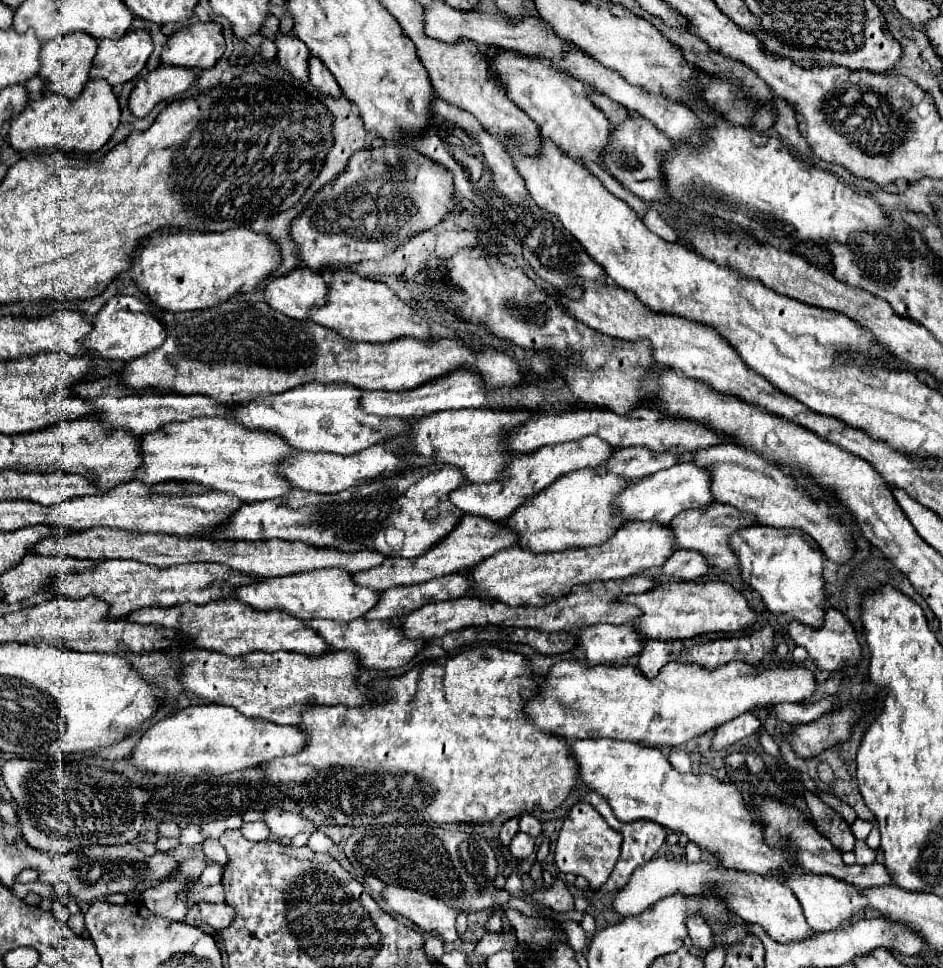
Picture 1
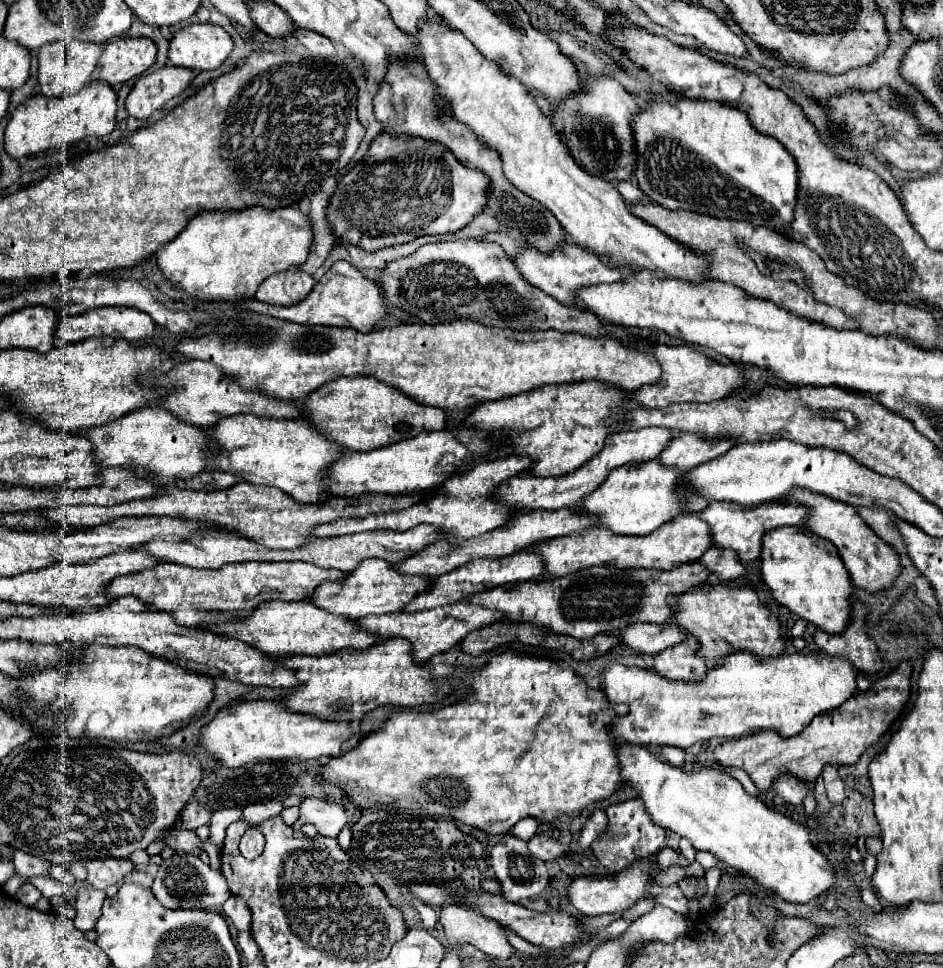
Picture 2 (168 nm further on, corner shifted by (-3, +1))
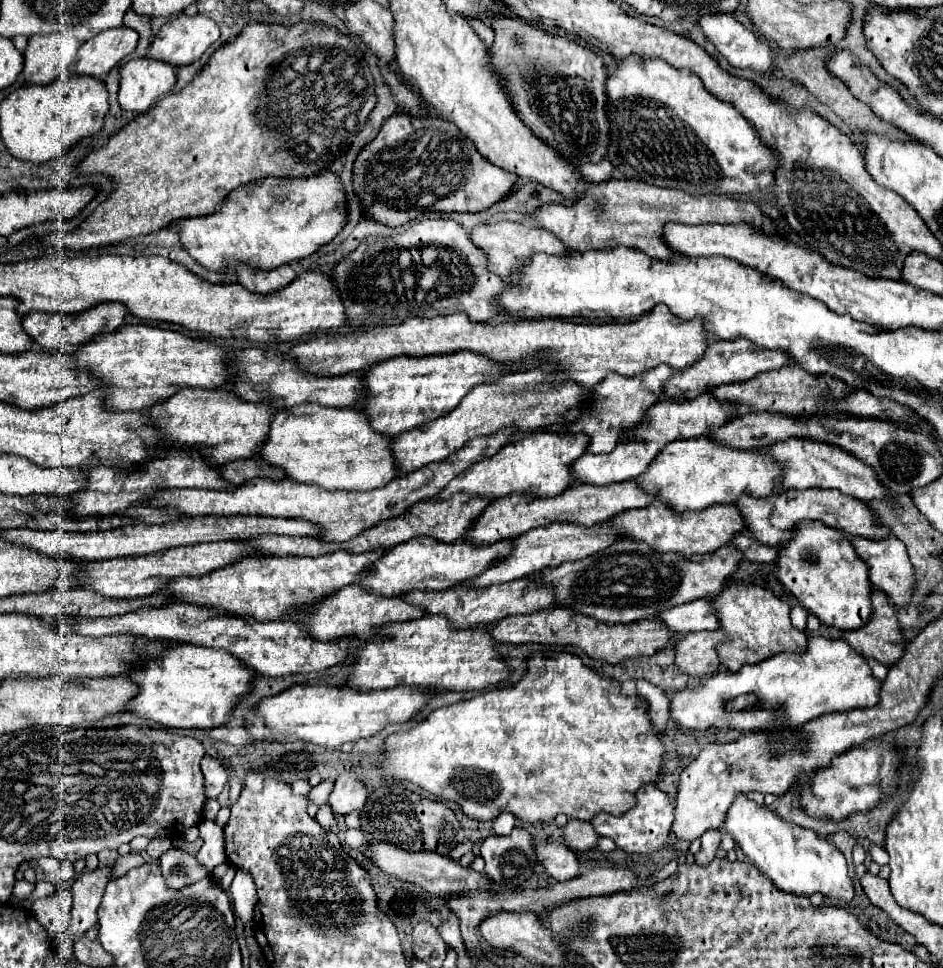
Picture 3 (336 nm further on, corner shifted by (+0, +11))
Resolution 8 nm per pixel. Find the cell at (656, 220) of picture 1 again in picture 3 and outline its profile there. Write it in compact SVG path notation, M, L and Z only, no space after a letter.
M601 160L599 164L593 164L593 166L581 164L581 174L589 182L603 182L603 180L611 180L613 178L615 166L609 160Z

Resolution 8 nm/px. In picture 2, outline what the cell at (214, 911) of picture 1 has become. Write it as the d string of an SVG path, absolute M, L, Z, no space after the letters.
M230 896L228 902L222 906L222 914L236 926L238 932L250 930L252 914L250 914L250 908L246 906L246 902L240 896Z

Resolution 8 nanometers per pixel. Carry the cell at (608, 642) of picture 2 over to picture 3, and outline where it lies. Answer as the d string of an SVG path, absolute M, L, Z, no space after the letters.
M553 608L553 610L539 610L533 614L519 614L519 616L509 616L503 620L497 620L493 628L489 628L489 634L497 642L511 642L511 644L525 644L525 642L541 642L541 644L565 644L565 646L577 646L581 648L589 658L593 660L603 660L609 664L617 664L625 658L635 658L635 656L647 656L653 654L655 650L663 648L665 642L673 636L669 634L657 618L651 620L641 620L633 624L603 624L593 618L585 618L573 610L567 608Z

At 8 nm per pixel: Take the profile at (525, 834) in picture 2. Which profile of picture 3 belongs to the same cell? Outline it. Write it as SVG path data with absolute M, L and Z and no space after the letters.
M499 814L493 822L493 834L509 834L515 828L515 820L517 818L513 818L513 814Z

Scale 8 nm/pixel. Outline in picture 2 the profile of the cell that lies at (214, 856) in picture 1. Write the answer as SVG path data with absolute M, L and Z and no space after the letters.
M240 806L216 810L214 816L212 816L212 820L210 820L210 838L212 838L212 842L218 844L218 846L222 846L226 828L228 828L232 822L236 822L240 816L242 816L242 808L240 808Z

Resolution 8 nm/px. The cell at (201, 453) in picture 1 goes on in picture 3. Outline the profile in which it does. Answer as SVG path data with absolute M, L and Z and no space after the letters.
M301 404L277 410L271 428L259 448L259 458L281 468L297 484L323 490L373 490L393 480L393 456L389 438L373 432L363 412L355 408L325 408L319 404Z

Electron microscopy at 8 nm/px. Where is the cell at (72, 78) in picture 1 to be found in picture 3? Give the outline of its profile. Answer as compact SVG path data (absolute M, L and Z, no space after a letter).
M41 34L29 38L25 56L23 76L29 84L51 84L57 78L69 78L73 62L77 62L77 50L83 46L81 40L71 34Z

